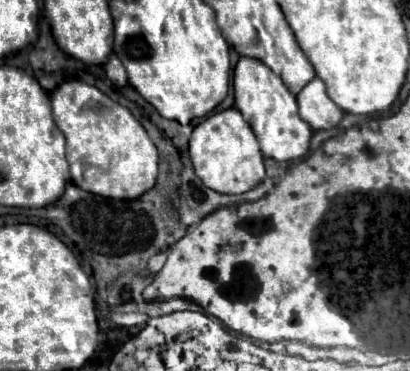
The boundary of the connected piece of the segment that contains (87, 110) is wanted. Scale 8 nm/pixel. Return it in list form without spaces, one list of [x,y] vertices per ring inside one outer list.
[[[68,80],[46,94],[50,98],[54,122],[66,136],[68,184],[114,200],[138,198],[154,186],[158,176],[158,152],[144,126],[128,108],[82,80]]]

